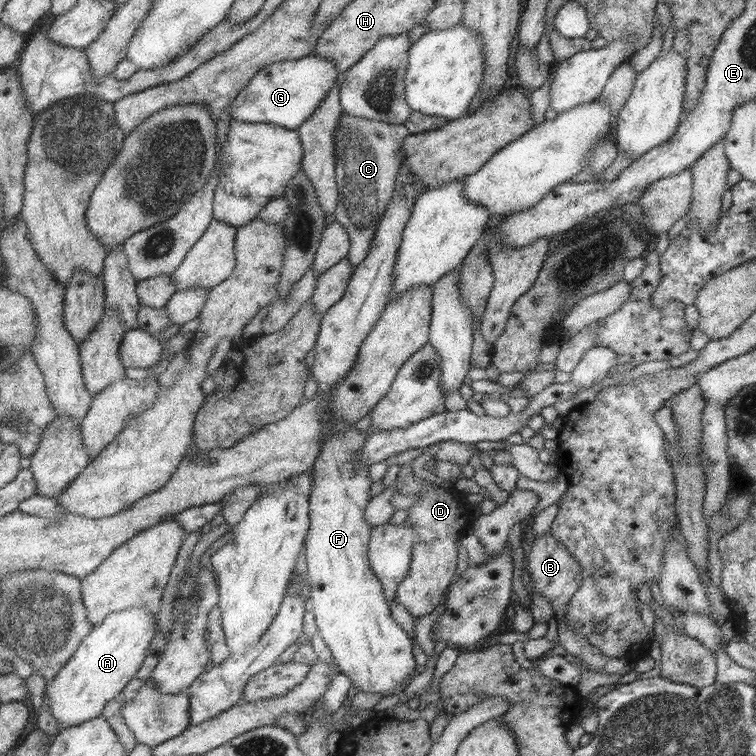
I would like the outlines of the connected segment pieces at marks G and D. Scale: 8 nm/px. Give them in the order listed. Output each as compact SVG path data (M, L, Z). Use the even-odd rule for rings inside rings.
M312 54L295 60L274 60L255 72L225 109L234 120L243 123L270 123L296 130L315 111L339 74L333 60Z
M409 464L401 465L395 481L395 492L401 494L416 494L419 501L407 509L407 517L402 522L403 526L415 532L417 541L411 549L411 562L405 578L397 585L394 600L400 606L418 618L426 616L439 605L442 593L451 582L455 574L457 562L457 544L465 534L466 529L473 521L469 504L465 494L449 486L443 489L441 485L413 476Z

